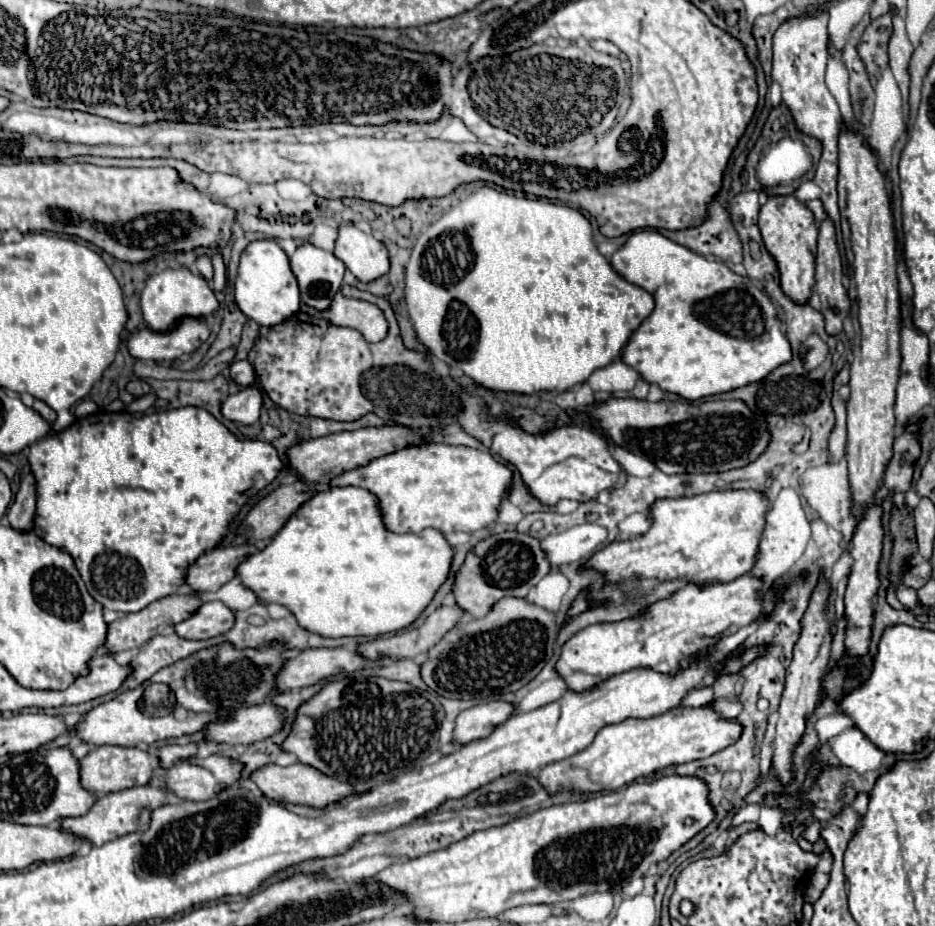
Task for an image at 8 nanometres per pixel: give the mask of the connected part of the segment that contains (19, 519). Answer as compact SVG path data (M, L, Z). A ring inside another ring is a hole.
M27 475L21 481L21 487L15 495L15 501L7 509L7 521L13 529L17 531L29 531L33 527L33 517L35 517L35 485L33 485L33 475Z

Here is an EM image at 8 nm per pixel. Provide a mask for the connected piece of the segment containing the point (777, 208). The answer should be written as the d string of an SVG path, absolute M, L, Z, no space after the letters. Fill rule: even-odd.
M793 195L787 197L769 197L759 213L759 229L763 235L765 249L777 261L779 283L783 293L797 301L799 305L807 303L811 289L815 285L815 255L817 255L817 227L813 213L799 203Z

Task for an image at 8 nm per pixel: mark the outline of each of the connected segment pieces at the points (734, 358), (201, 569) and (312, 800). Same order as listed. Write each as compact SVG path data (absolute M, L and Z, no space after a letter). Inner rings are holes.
M641 229L633 231L627 243L613 253L611 267L625 281L643 287L655 299L653 313L633 331L621 353L621 361L631 365L647 383L655 383L663 391L683 399L697 401L761 381L775 367L791 361L791 345L785 337L783 323L775 319L775 305L757 287L753 291L753 283L733 273L723 261L709 261L659 231Z
M229 545L221 549L213 549L209 553L203 553L185 575L185 583L193 587L195 593L205 591L217 591L221 585L231 581L235 577L235 569L241 561L245 561L253 551L257 551L253 545Z
M293 763L289 767L281 767L281 765L263 765L257 771L253 771L249 775L251 781L257 783L257 787L263 791L263 795L267 795L273 801L279 803L293 803L293 805L311 805L311 807L325 807L329 803L337 803L339 799L347 797L353 793L353 787L347 783L341 783L333 777L325 777L321 771L303 765L303 763Z

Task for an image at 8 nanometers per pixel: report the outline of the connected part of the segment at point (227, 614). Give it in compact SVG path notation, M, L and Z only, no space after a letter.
M221 601L203 603L191 617L175 625L175 633L185 639L211 639L227 633L235 625L235 615Z

